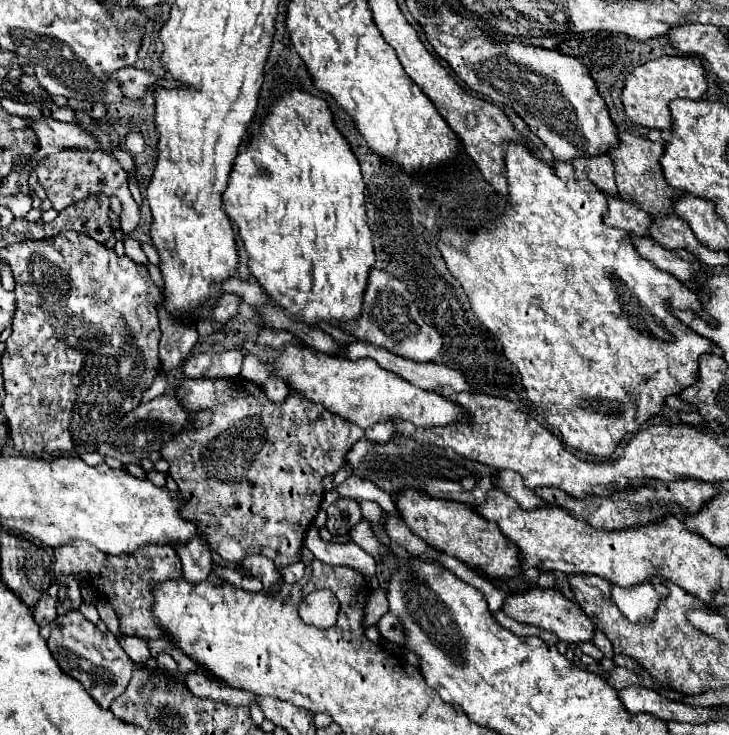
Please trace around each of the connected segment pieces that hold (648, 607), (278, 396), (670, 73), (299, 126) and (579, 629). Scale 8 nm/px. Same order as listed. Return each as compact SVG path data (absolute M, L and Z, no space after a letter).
M646 580L644 584L636 586L636 588L612 586L612 600L616 602L620 612L630 622L638 622L640 618L652 618L658 602L662 598L654 592L652 584Z
M270 378L264 384L264 390L270 398L274 398L274 402L284 400L290 394L290 386L288 386L288 382L284 382L284 378Z
M662 56L658 60L646 62L632 70L626 78L626 86L622 90L622 104L628 118L646 128L658 128L662 132L670 132L672 114L668 108L668 100L688 98L700 100L708 90L704 64L698 56Z
M292 84L292 88L286 90L284 96L280 96L270 112L264 116L260 132L250 140L248 148L244 152L240 152L234 160L230 178L228 178L228 186L222 192L222 208L224 212L236 222L238 232L244 240L246 252L248 252L248 266L252 276L260 282L260 286L266 290L266 294L274 300L276 306L280 306L284 312L300 316L306 324L314 326L318 320L326 320L332 326L336 326L338 322L346 322L352 320L360 314L360 306L362 306L362 294L368 282L368 272L374 264L374 248L372 248L372 240L370 240L370 228L366 224L366 208L365 208L365 182L360 174L360 166L356 156L352 154L352 148L348 144L348 140L336 132L334 126L334 116L328 108L328 102L324 98L312 96L310 92L304 92L304 88L300 84Z
M534 586L534 590L524 592L524 594L510 594L506 598L504 612L522 624L532 624L532 626L544 628L544 630L556 634L564 642L590 642L594 636L594 630L596 630L594 622L584 614L584 610L576 602L568 600L562 592L558 592L554 588L544 588L544 586Z

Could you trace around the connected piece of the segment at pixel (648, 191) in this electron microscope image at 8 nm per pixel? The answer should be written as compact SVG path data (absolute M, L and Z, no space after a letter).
M618 132L618 146L610 148L610 156L614 160L614 172L616 172L616 186L620 196L634 198L648 214L664 216L672 214L672 196L680 196L682 192L672 188L662 174L660 158L664 156L664 146L650 142L648 138L634 136L630 132Z

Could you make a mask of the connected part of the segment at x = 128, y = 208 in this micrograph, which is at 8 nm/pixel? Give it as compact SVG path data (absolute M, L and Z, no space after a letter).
M66 150L58 154L46 156L38 166L36 166L38 182L46 190L52 208L54 210L64 210L68 204L82 200L82 196L90 194L106 194L106 196L118 196L122 202L122 214L120 214L120 230L124 234L132 234L134 228L140 222L140 210L138 204L134 202L130 190L128 190L128 174L120 166L120 162L108 154L108 152L82 152L82 150Z

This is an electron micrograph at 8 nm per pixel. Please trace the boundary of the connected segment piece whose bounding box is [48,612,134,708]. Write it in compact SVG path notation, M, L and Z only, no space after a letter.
M68 612L64 616L56 616L56 620L50 626L52 626L52 634L48 638L48 648L52 656L56 658L56 662L60 664L60 668L68 676L84 684L88 694L102 708L108 708L112 700L118 698L126 690L132 678L132 670L134 670L134 662L122 650L116 636L110 630L108 632L98 630L96 624L88 622L82 616L82 612Z

